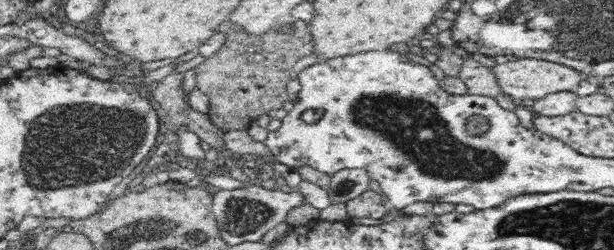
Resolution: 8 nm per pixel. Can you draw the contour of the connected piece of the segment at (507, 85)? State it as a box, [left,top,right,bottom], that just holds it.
[470,53,586,102]

